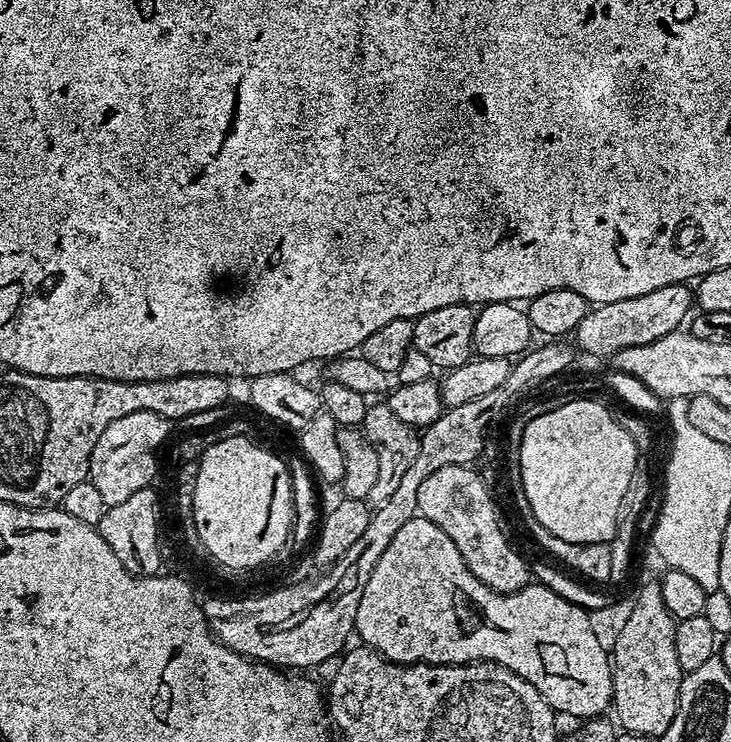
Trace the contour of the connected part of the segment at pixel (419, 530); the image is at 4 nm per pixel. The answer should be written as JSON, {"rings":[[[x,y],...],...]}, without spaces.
{"rings":[[[417,515],[398,534],[394,534],[394,540],[386,546],[386,552],[382,558],[378,558],[378,566],[370,574],[366,582],[366,590],[362,590],[362,602],[358,602],[358,614],[356,615],[356,626],[354,629],[357,637],[361,636],[363,643],[375,652],[380,653],[388,660],[396,664],[470,664],[473,662],[487,662],[490,664],[501,664],[504,668],[509,668],[514,674],[518,674],[526,682],[530,682],[546,698],[546,702],[557,713],[568,716],[580,716],[579,718],[591,718],[602,716],[609,711],[612,702],[612,661],[609,649],[604,648],[600,641],[600,636],[596,633],[596,628],[592,625],[593,617],[585,609],[579,608],[576,604],[566,602],[554,590],[550,590],[545,584],[539,582],[529,582],[525,588],[517,592],[496,592],[486,582],[482,582],[474,576],[466,566],[462,554],[458,554],[458,546],[434,526],[426,517]]]}

